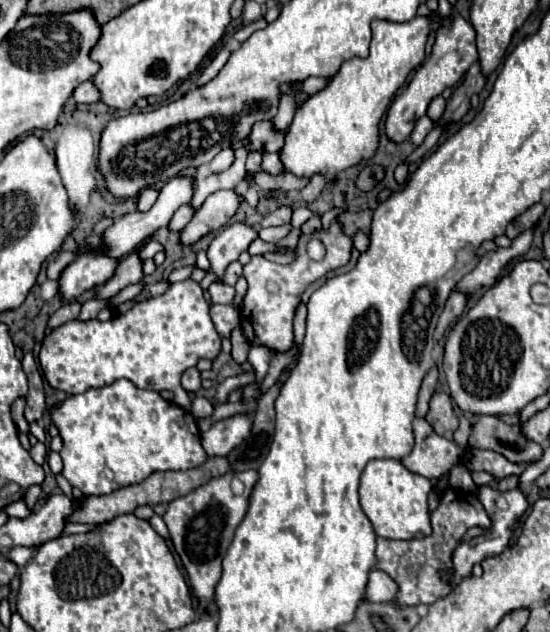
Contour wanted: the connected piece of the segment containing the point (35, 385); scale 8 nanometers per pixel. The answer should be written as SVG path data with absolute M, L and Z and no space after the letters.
M28 352L24 358L22 358L22 364L24 364L24 372L28 376L28 382L30 382L30 392L26 396L26 410L24 410L24 418L28 424L36 422L42 418L44 410L46 410L46 402L44 402L44 386L42 386L42 374L38 372L38 366L36 366L36 360L34 360L34 354Z

